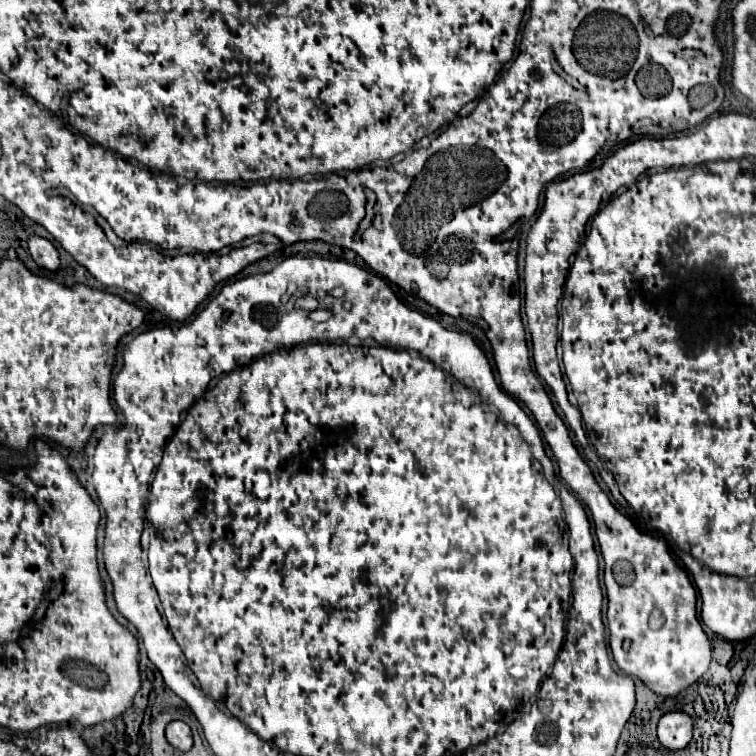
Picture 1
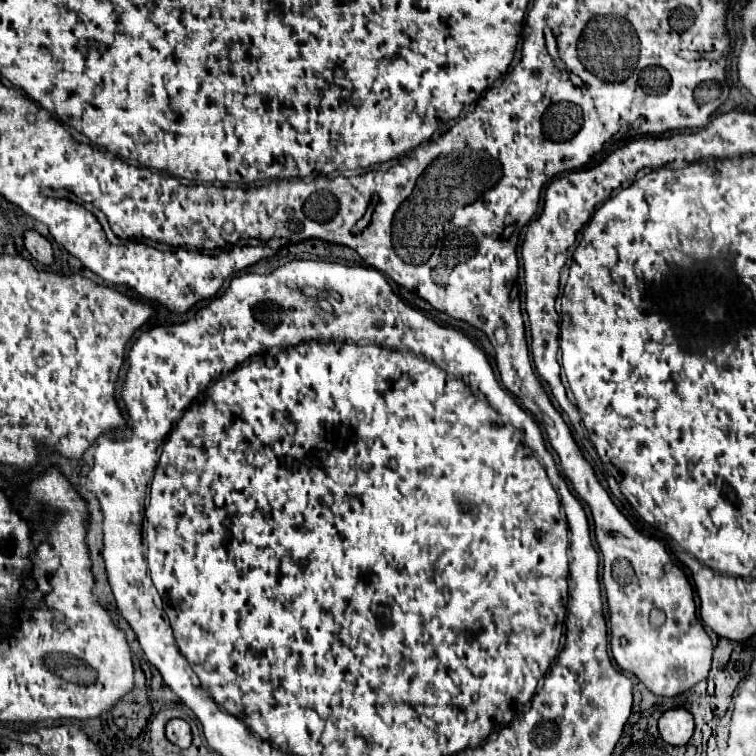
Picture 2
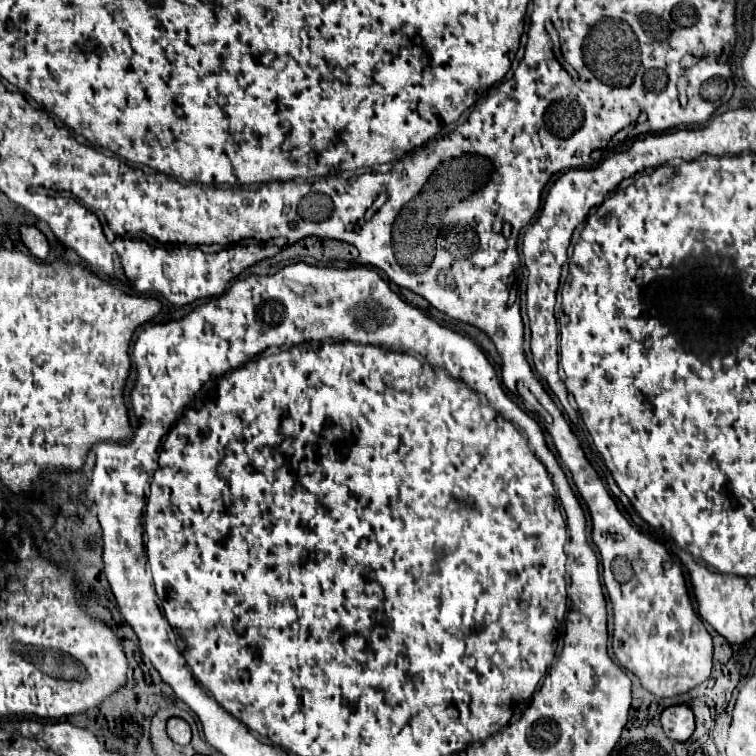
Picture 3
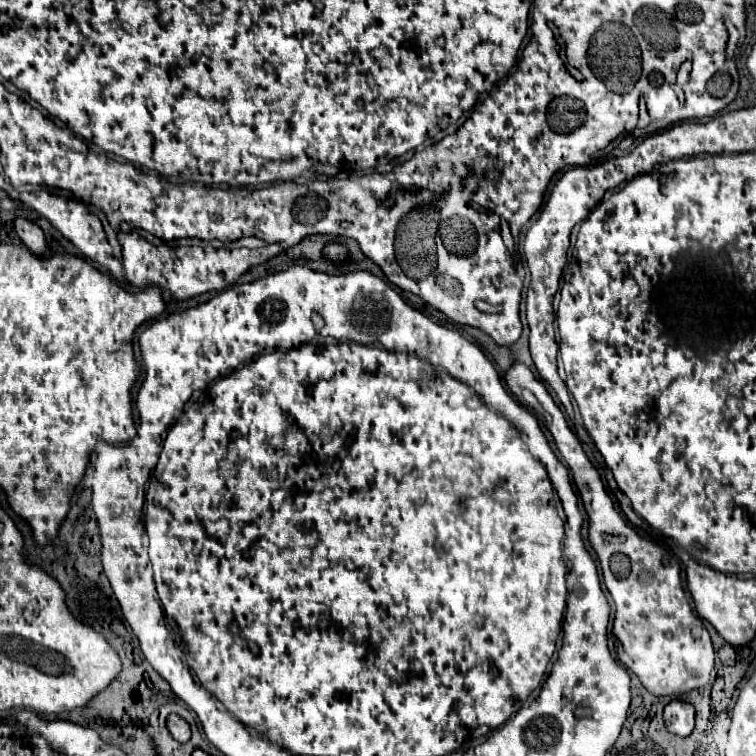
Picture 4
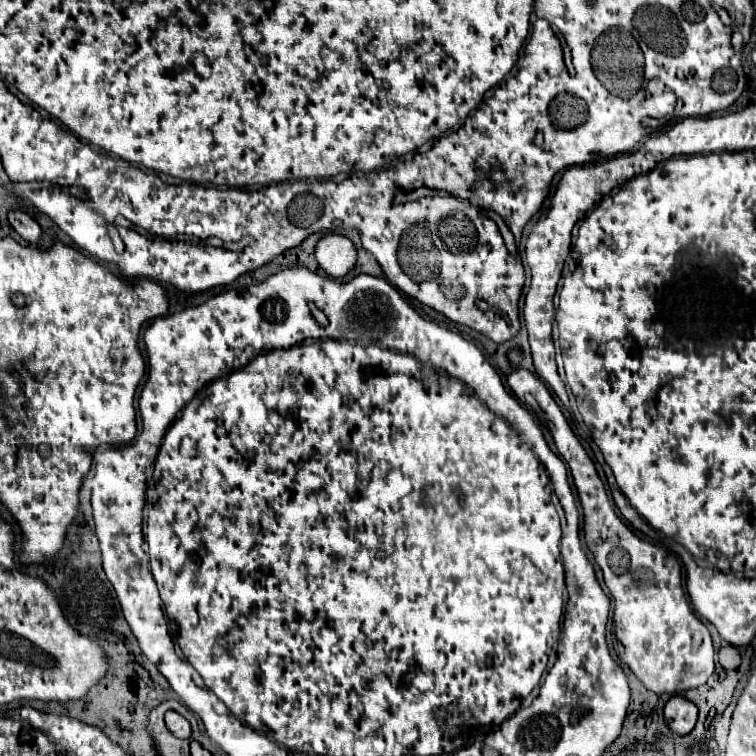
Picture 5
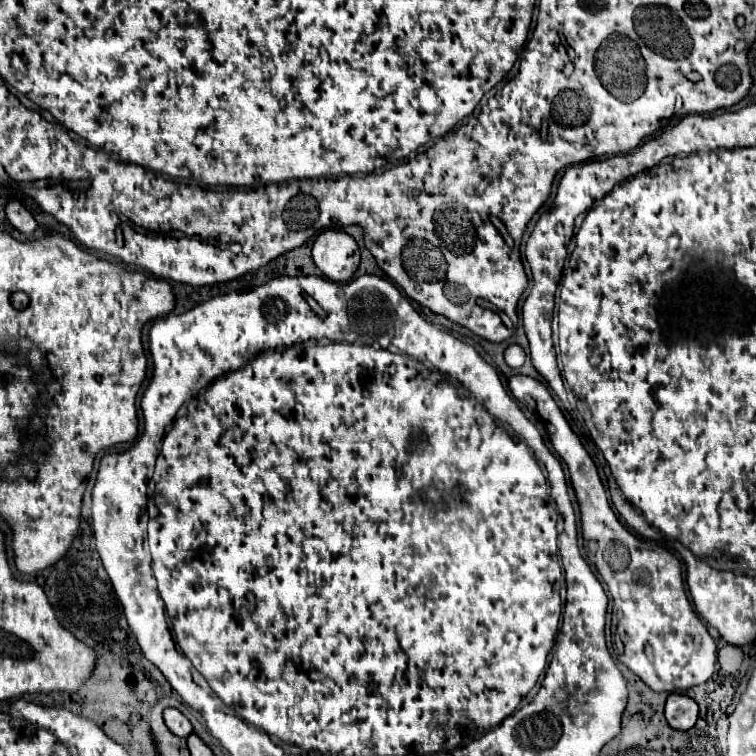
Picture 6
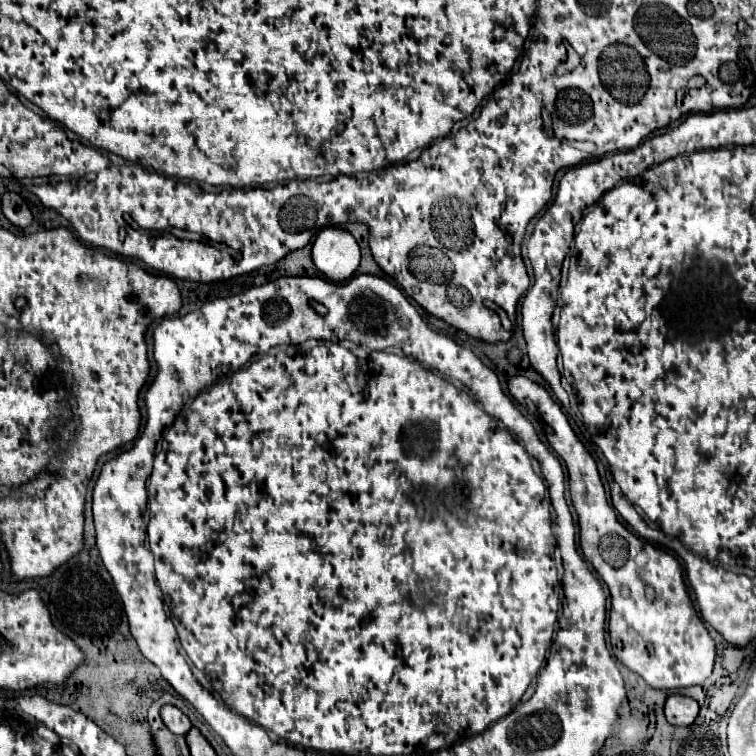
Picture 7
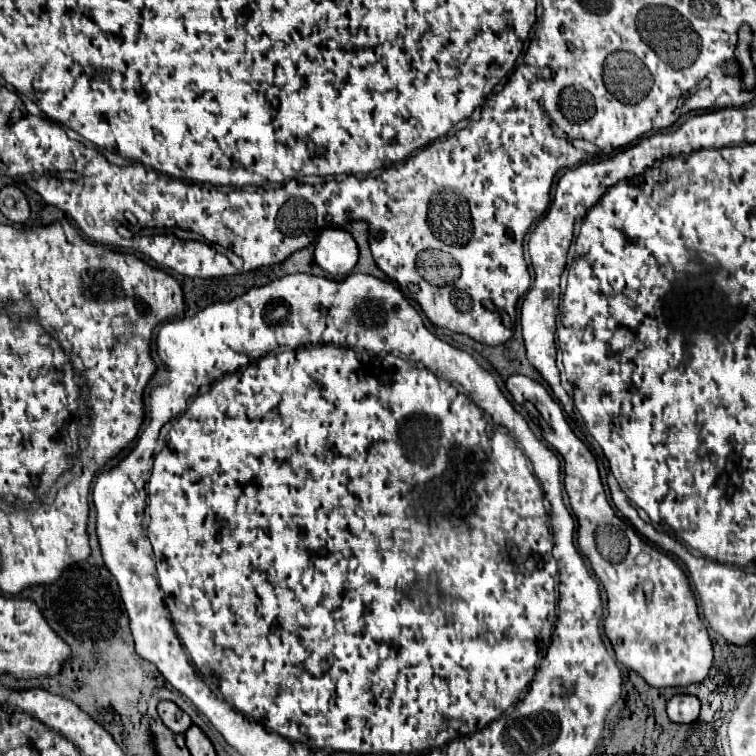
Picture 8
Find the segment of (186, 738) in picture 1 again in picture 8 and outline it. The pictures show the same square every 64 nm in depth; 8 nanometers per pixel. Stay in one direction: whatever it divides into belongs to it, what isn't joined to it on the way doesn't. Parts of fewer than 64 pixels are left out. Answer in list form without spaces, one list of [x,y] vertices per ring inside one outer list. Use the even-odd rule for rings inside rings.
[[[162,700],[158,704],[158,716],[176,734],[184,734],[190,728],[190,724],[192,724],[190,716],[184,710],[180,710],[174,702],[168,702],[168,700]]]

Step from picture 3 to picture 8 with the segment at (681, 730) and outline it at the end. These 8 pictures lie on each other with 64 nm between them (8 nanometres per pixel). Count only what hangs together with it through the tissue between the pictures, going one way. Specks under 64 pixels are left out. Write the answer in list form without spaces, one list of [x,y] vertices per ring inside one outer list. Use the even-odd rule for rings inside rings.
[[[676,694],[668,700],[668,716],[672,722],[690,724],[700,714],[700,700],[692,694]]]

